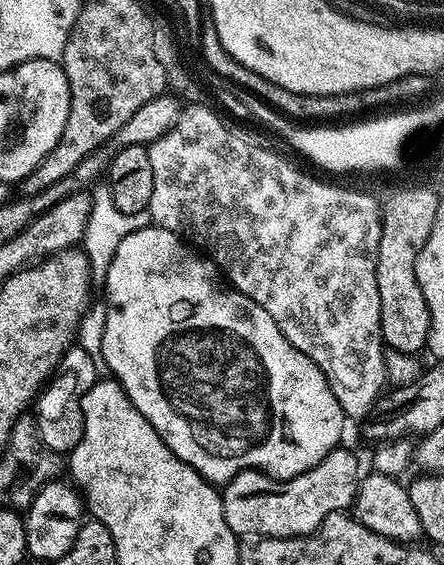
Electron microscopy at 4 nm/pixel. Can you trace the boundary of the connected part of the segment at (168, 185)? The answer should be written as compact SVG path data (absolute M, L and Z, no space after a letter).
M190 105L179 110L178 120L155 143L149 144L148 150L152 161L152 201L148 208L153 222L159 227L168 229L173 235L180 235L195 248L201 249L213 259L219 272L228 280L229 286L240 293L252 297L276 325L280 325L280 333L300 349L300 353L308 356L315 365L326 374L330 388L340 401L340 409L347 420L362 421L373 412L387 386L386 370L382 353L384 344L380 329L380 289L376 289L376 257L380 249L382 236L382 207L370 195L362 191L349 191L346 187L333 187L330 183L321 183L302 171L297 171L286 159L281 159L274 151L245 139L238 131L233 131L209 105Z

